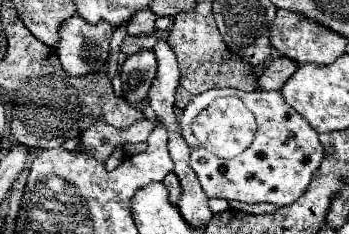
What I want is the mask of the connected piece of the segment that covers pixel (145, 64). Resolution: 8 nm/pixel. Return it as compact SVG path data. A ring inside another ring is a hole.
M142 50L126 58L120 70L120 80L122 80L122 98L130 106L148 100L148 92L152 80L156 78L156 70L158 70L158 62L152 50Z

